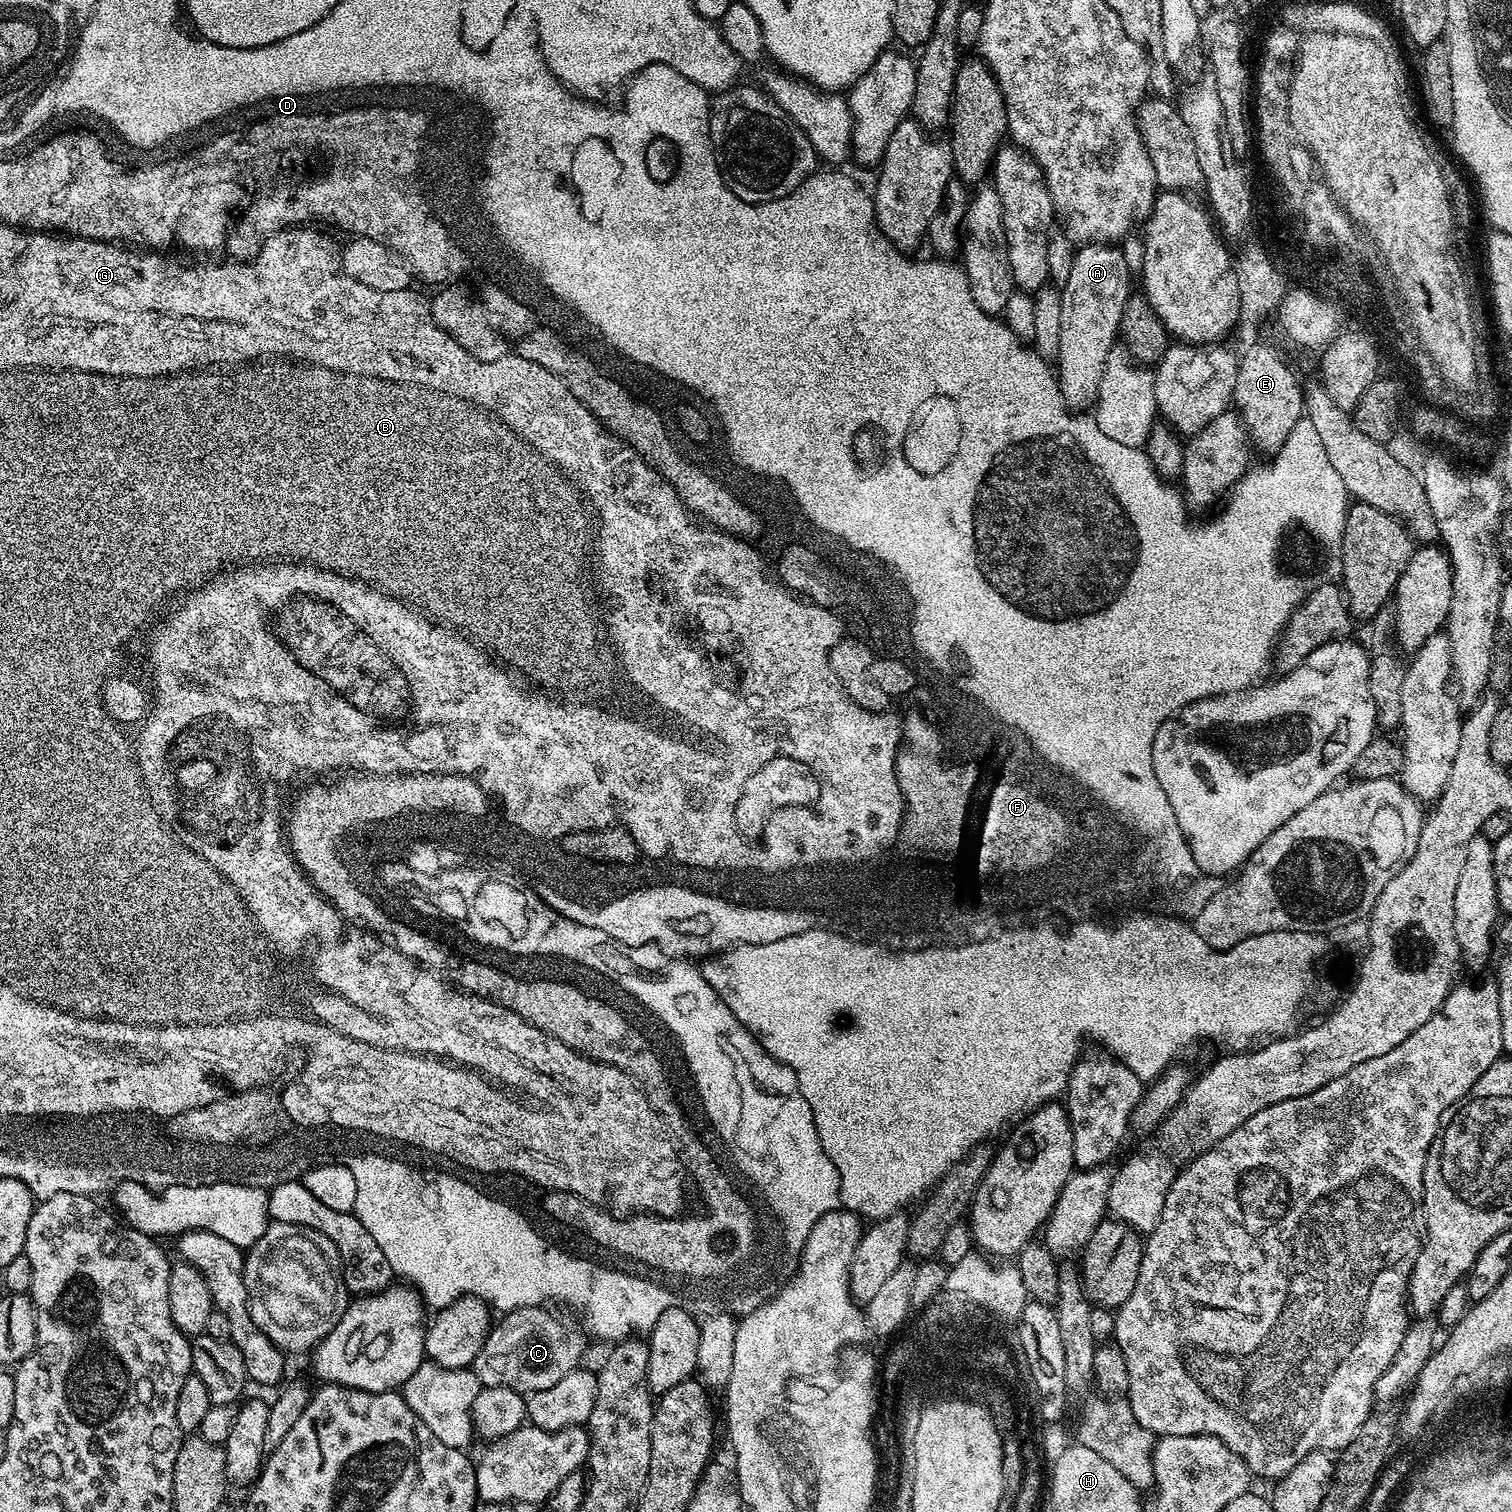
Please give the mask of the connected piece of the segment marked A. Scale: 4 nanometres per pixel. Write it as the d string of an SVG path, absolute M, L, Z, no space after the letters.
M1086 244L1075 249L1069 278L1062 285L1060 292L1058 305L1060 329L1056 332L1056 348L1060 351L1060 368L1058 364L1060 395L1064 397L1065 404L1073 409L1083 409L1080 408L1083 404L1091 405L1098 394L1102 382L1102 370L1106 370L1108 355L1113 352L1117 343L1120 319L1130 295L1128 279L1130 273L1119 247L1112 244Z

